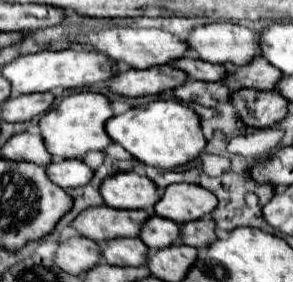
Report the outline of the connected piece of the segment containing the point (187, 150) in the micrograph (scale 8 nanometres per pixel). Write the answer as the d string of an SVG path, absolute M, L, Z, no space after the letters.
M155 100L135 106L123 114L109 118L105 122L105 132L113 142L121 144L135 160L157 168L175 168L179 164L185 164L197 158L197 154L205 146L199 116L177 100Z

